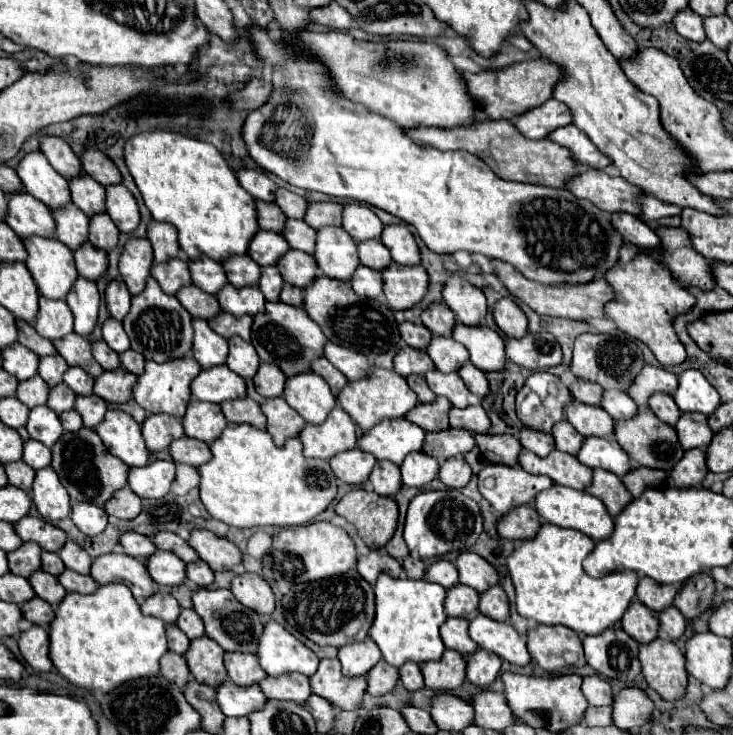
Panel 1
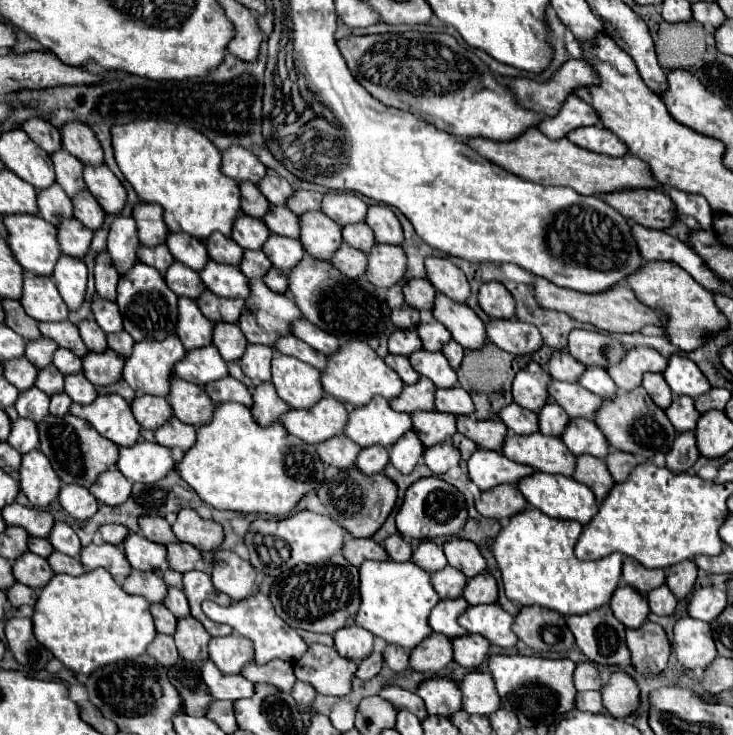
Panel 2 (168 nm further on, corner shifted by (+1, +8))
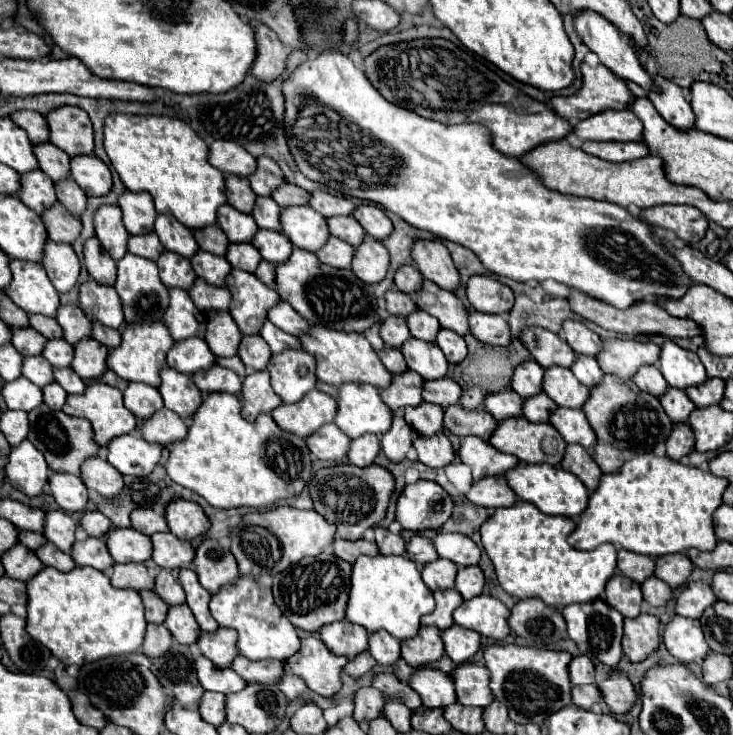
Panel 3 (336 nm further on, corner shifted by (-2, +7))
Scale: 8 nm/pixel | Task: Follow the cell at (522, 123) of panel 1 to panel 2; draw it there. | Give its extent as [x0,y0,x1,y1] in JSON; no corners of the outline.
[539,94,599,140]

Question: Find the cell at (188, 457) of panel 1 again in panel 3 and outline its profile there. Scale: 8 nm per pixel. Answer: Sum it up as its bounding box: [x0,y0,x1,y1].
[140,409,186,445]

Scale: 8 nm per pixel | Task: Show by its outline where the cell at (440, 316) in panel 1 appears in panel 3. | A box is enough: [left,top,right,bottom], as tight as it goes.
[394,265,422,295]

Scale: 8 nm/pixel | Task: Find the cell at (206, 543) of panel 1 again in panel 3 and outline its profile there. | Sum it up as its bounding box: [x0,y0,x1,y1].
[164,499,210,541]

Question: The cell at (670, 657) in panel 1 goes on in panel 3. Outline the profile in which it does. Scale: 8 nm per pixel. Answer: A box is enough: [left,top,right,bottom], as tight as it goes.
[622,613,660,663]

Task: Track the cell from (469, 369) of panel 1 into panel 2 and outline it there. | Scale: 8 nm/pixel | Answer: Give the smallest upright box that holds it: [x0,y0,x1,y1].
[443,340,465,370]

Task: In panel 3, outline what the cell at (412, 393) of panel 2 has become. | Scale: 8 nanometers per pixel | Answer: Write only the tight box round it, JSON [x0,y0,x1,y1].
[378,369,424,411]

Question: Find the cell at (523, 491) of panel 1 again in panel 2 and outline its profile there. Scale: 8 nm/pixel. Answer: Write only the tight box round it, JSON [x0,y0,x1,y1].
[467,448,535,492]

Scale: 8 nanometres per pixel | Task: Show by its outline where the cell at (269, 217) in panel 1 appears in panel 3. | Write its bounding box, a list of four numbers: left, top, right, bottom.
[224,175,256,213]

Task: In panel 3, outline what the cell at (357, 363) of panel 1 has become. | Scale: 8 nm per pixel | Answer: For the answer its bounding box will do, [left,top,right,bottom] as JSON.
[268,301,310,337]

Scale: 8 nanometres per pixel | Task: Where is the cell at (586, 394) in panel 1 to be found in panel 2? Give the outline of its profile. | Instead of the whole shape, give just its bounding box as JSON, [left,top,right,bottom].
[549,350,587,382]

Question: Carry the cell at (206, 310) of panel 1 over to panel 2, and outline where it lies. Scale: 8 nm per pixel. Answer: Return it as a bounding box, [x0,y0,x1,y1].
[165,262,205,300]

